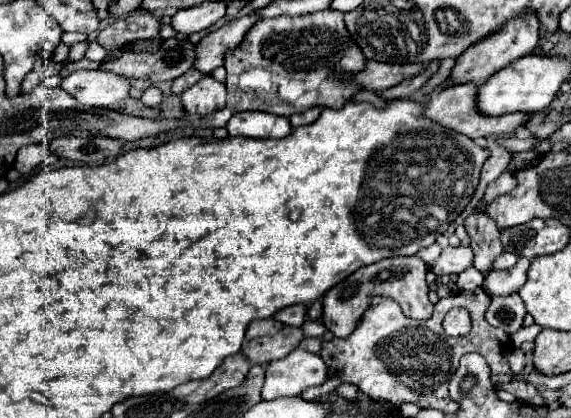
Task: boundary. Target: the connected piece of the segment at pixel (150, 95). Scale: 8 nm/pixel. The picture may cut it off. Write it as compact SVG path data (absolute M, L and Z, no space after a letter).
M148 87L144 93L142 93L142 103L144 105L160 105L162 101L162 91L158 87Z

